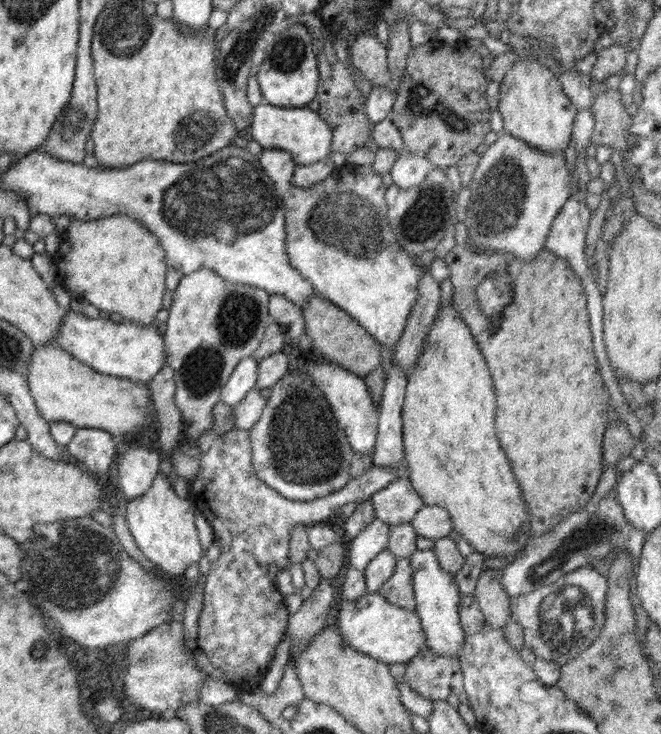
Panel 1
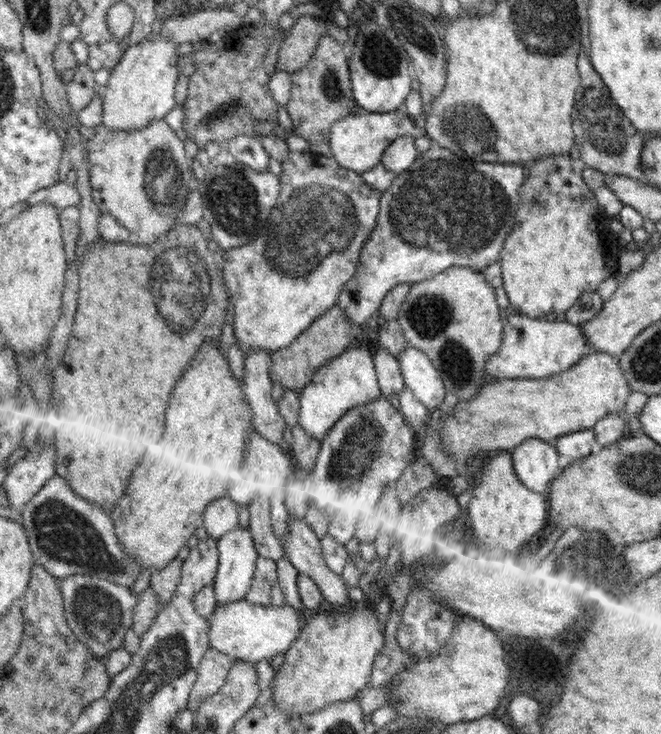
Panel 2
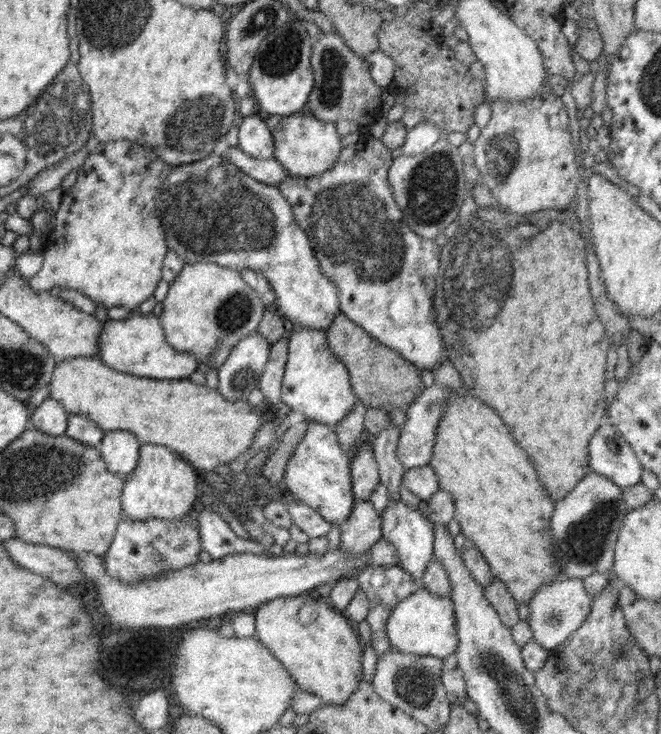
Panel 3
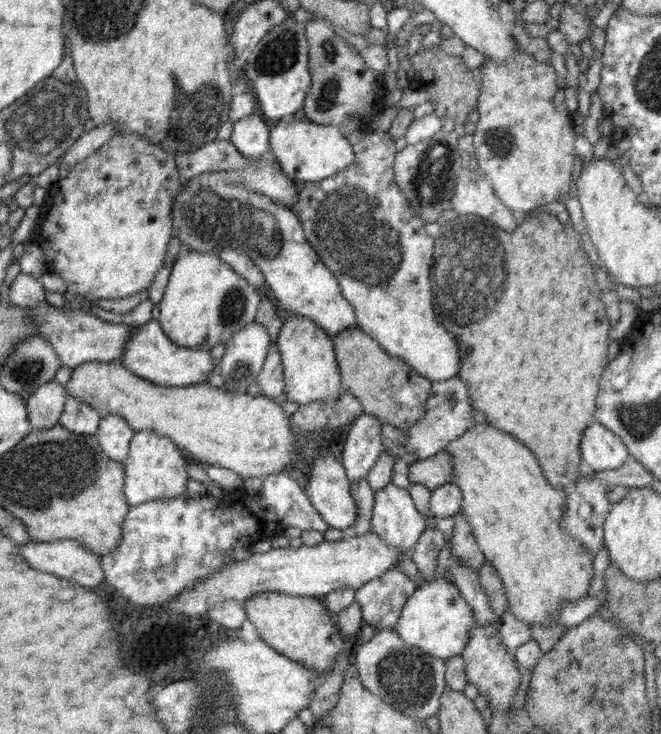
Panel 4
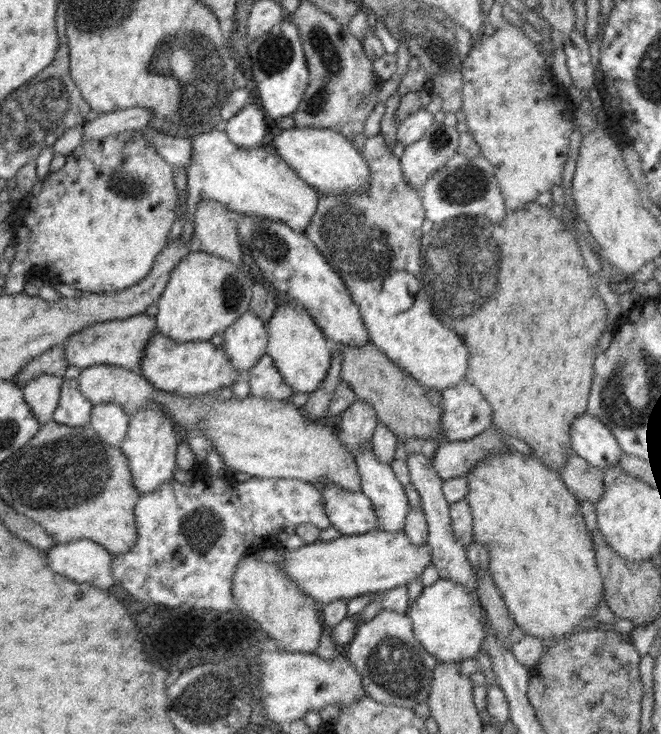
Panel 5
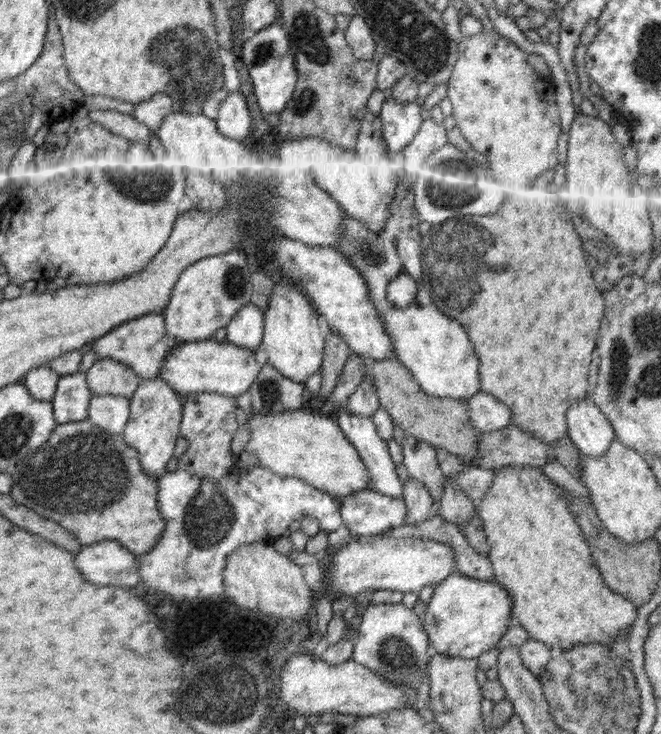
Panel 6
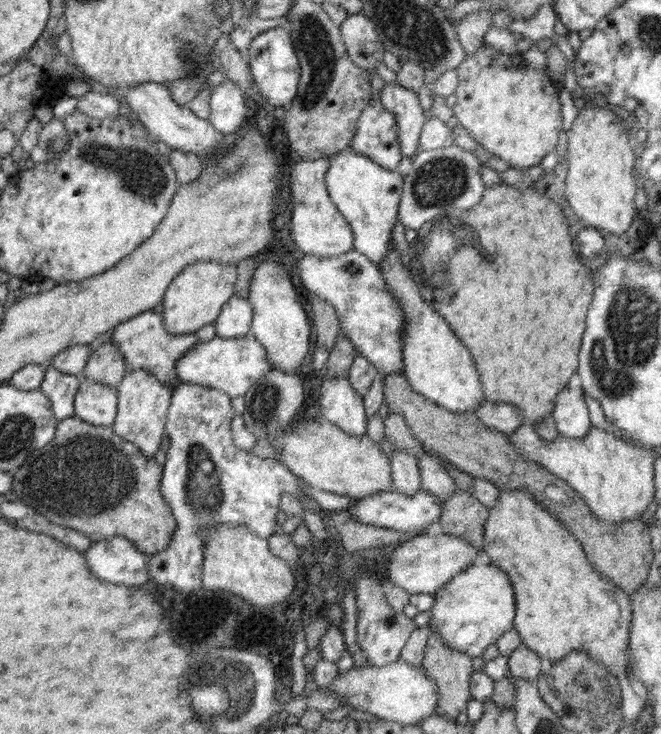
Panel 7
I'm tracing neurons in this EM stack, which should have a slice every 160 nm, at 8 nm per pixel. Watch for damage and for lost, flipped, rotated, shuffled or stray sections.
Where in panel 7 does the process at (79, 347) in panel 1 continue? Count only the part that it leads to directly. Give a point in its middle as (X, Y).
(230, 365)

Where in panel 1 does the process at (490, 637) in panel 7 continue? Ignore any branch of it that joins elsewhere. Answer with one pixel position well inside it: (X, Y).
(371, 625)

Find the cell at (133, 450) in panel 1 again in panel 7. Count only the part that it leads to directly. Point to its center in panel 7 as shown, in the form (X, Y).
(97, 404)

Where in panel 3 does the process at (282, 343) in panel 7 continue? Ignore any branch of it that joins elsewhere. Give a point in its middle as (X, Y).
(315, 382)

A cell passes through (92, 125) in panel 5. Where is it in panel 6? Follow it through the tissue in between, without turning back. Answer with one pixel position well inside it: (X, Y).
(151, 113)

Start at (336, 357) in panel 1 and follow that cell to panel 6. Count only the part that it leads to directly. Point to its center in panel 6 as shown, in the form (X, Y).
(445, 423)

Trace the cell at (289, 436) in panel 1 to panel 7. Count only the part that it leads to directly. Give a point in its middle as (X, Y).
(389, 509)

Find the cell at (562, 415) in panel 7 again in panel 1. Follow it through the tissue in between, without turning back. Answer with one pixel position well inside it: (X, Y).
(640, 491)

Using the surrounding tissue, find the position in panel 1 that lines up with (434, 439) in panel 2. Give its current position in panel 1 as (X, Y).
(230, 438)

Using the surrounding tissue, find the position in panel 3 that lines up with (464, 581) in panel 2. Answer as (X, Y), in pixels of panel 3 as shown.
(192, 583)

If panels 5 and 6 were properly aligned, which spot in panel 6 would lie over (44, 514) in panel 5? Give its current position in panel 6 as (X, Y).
(50, 514)

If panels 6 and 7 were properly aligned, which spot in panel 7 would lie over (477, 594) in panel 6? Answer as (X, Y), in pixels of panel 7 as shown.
(471, 594)

